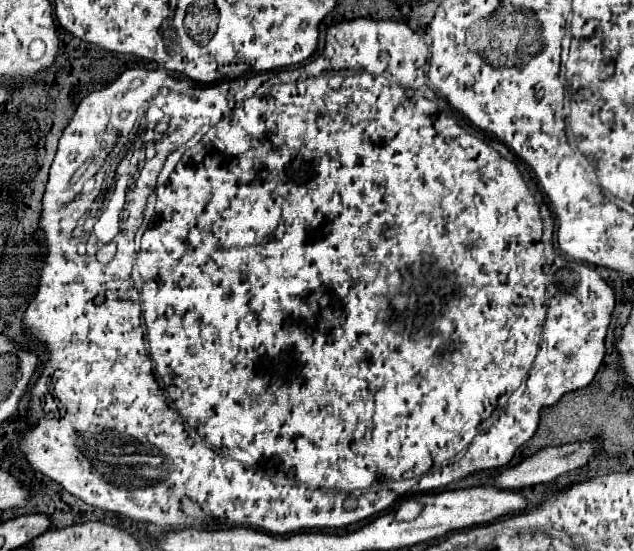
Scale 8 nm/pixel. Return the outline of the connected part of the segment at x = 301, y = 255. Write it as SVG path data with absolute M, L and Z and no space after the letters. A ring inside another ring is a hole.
M355 18L355 20L345 20L345 22L339 22L339 24L333 24L333 26L329 26L329 28L327 28L327 34L325 34L325 46L323 46L323 50L321 50L321 52L319 52L319 54L317 54L317 56L315 56L315 58L313 58L313 60L309 60L309 62L307 62L307 64L303 64L303 66L301 66L301 68L299 68L299 66L297 66L297 68L287 68L287 70L273 70L273 72L263 72L263 74L253 74L253 76L247 76L247 78L237 78L237 80L229 80L229 82L215 82L215 84L195 84L195 82L191 82L191 80L187 80L187 78L173 78L173 76L170 76L170 75L169 75L169 74L168 74L168 73L167 73L167 70L165 70L165 69L164 69L164 68L158 68L158 69L155 69L155 70L147 70L147 69L145 69L145 68L130 68L130 69L127 69L127 70L125 70L125 72L123 72L123 74L121 74L121 76L119 76L119 78L117 78L117 80L115 80L115 82L113 82L113 84L109 84L109 86L107 86L107 88L101 88L101 90L95 90L95 92L91 92L91 94L87 94L87 96L85 96L85 98L83 98L83 100L81 100L81 102L79 102L79 106L77 106L77 110L75 110L75 114L73 114L73 120L71 120L71 124L69 124L69 126L67 126L67 128L65 128L65 132L63 132L63 136L61 136L61 140L59 140L59 146L57 146L57 154L55 154L55 160L53 160L53 164L51 164L51 170L49 170L49 182L47 182L47 188L45 188L45 196L43 196L43 216L41 216L41 222L39 222L39 226L41 226L41 228L43 228L43 230L45 230L45 238L47 238L47 260L45 260L45 266L43 266L43 272L41 272L41 280L39 280L39 288L37 288L37 294L35 294L35 298L33 298L33 300L31 300L31 304L29 304L29 308L27 308L27 310L25 310L25 316L23 316L23 322L25 322L25 326L27 326L27 330L29 330L29 332L31 332L31 334L33 334L33 336L35 336L35 338L37 338L37 340L41 340L41 342L45 342L45 344L47 344L47 346L49 346L49 350L51 350L51 358L49 358L49 362L47 362L47 366L45 366L45 370L43 370L43 374L41 374L41 378L39 378L39 382L37 382L37 384L35 384L35 388L33 388L33 390L31 390L31 402L29 402L29 424L31 424L31 428L33 428L33 436L23 436L23 440L21 440L21 452L23 452L23 454L25 454L25 456L27 456L27 460L29 460L29 462L31 462L31 466L33 466L33 468L35 468L35 470L39 470L39 472L43 472L43 474L45 474L45 476L49 476L49 478L51 478L51 480L55 480L55 482L59 482L59 484L61 484L61 486L63 486L63 488L65 488L65 490L67 490L67 492L71 492L71 494L73 494L73 496L77 496L77 498L81 498L81 500L83 500L83 502L87 502L87 504L91 504L91 506L97 506L97 508L99 508L99 509L102 509L102 510L104 510L104 511L110 511L110 512L117 512L117 514L121 514L121 516L127 516L127 518L131 518L131 520L137 520L137 522L149 522L149 524L157 524L157 526L161 526L161 528L173 528L173 526L199 526L199 524L201 524L201 526L211 526L211 524L213 524L213 526L255 526L255 528L259 528L259 530L267 530L267 532L273 532L273 534L285 534L285 532L297 532L297 530L313 530L313 528L317 528L317 530L321 530L321 528L343 528L343 526L349 526L349 524L355 524L355 522L359 522L359 520L365 520L365 518L369 518L369 516L373 516L373 514L379 514L379 512L383 512L383 510L387 510L387 508L389 508L389 506L391 506L391 504L393 504L393 502L395 502L395 500L397 500L397 498L399 498L399 494L401 494L401 496L403 496L403 494L405 494L405 495L406 495L406 494L417 494L417 492L427 492L427 490L437 490L437 488L443 488L443 486L447 486L447 484L451 484L451 482L455 482L455 480L459 480L459 478L463 478L463 476L469 476L469 474L473 474L473 472L479 472L479 470L493 470L493 468L501 468L501 466L505 466L505 464L507 464L507 462L509 462L509 460L511 460L511 458L513 458L513 454L515 454L515 450L517 450L517 448L519 448L519 446L521 446L521 444L525 444L525 442L527 442L527 440L529 440L529 438L531 438L531 436L533 436L533 434L535 434L535 430L537 430L537 424L539 424L539 410L541 410L541 408L543 408L543 406L551 406L551 404L555 404L555 402L557 402L557 400L559 400L559 398L561 398L561 396L563 396L563 394L565 394L565 392L571 392L571 390L579 390L579 388L585 388L585 386L587 386L587 384L589 384L589 382L591 382L591 380L593 380L593 376L595 376L595 372L597 372L597 370L599 370L599 366L601 366L601 362L603 362L603 356L605 356L605 334L607 334L607 326L609 326L609 316L611 316L611 310L613 310L613 306L615 306L615 292L613 292L613 290L611 290L611 288L609 288L609 286L607 286L607 284L605 284L605 282L603 282L603 278L601 278L601 276L599 276L599 274L597 274L597 272L595 272L595 268L593 268L593 266L589 266L589 264L583 264L583 262L575 262L575 260L563 260L563 258L561 258L561 256L559 256L559 254L557 254L557 256L549 256L549 254L547 254L547 252L545 252L545 243L552 243L552 235L553 235L553 231L554 231L554 226L553 226L553 216L551 216L551 211L550 211L550 210L549 210L549 207L548 207L548 205L547 205L547 204L546 204L546 203L545 203L545 202L544 202L544 201L543 201L543 198L542 198L542 197L541 197L541 195L540 195L540 193L539 193L539 192L535 192L535 197L536 197L536 199L537 199L537 204L538 204L538 205L539 205L539 208L537 208L537 204L535 204L535 200L533 200L533 196L531 196L531 192L529 192L529 188L527 188L527 184L525 184L525 180L523 180L523 176L521 176L521 174L519 174L519 170L517 170L517 166L515 166L515 164L513 164L513 162L509 162L509 160L507 160L507 158L503 158L503 156L501 156L501 154L499 154L499 152L497 152L497 150L493 150L493 148L491 148L491 146L487 146L487 144L485 144L485 142L483 142L483 140L481 140L481 138L477 138L477 136L473 136L473 134L471 134L471 132L467 132L467 130L465 130L465 128L463 128L463 126L459 126L459 124L457 124L457 122L455 122L455 118L453 118L453 116L451 116L451 112L449 112L449 106L447 106L447 104L445 104L445 102L443 102L443 100L441 100L441 98L439 98L439 96L437 96L437 94L435 94L435 92L433 92L433 90L431 90L431 88L429 88L429 86L427 86L427 82L425 82L425 62L427 62L427 54L429 54L429 50L427 50L427 46L425 46L425 42L423 42L423 38L421 38L421 36L419 36L419 34L415 34L415 32L413 32L413 30L411 30L411 28L409 28L409 26L405 26L405 24L399 24L399 22L383 22L383 20L379 20L379 22L377 22L377 20L371 20L371 18ZM159 110L160 110L160 112L161 112L161 114L165 114L165 116L163 116L163 122L167 122L167 124L169 124L169 132L168 132L168 134L166 134L166 135L164 135L164 136L163 136L163 137L162 137L162 138L161 138L161 140L160 140L160 142L158 142L158 143L157 143L157 144L156 144L156 158L155 158L155 161L138 161L138 158L129 158L129 159L128 159L128 161L122 161L122 159L123 159L123 155L125 155L125 154L126 154L126 152L127 152L127 150L128 150L128 149L129 149L129 147L130 147L130 145L131 145L131 143L132 143L132 142L133 142L133 141L134 141L134 140L135 140L135 139L136 139L136 137L137 137L137 135L136 135L136 136L132 136L132 137L131 137L131 136L129 136L129 137L130 137L130 138L129 138L129 137L126 137L126 138L123 138L123 136L125 136L125 135L135 135L135 134L136 134L136 133L137 133L137 132L138 132L138 126L139 126L139 121L140 121L140 119L141 119L141 118L142 118L142 117L146 117L146 111L152 111L152 114L157 114L157 113L159 113ZM136 275L141 275L141 278L143 278L143 288L141 288L141 294L139 294L139 290L137 290L137 288L136 288ZM549 284L551 284L551 304L547 304L547 286L549 286ZM153 363L154 363L154 372L159 372L159 376L161 376L161 380L163 380L163 388L159 388L159 387L160 387L160 385L159 385L159 384L157 384L157 380L155 380L155 374L153 374ZM155 454L159 454L159 460L137 460L137 458L139 458L139 456L155 456ZM187 500L189 500L189 502L191 502L191 504L197 504L197 506L199 506L199 510L201 510L201 518L199 518L199 520L193 520L193 508L187 508L187 506L185 506L185 502L187 502Z

